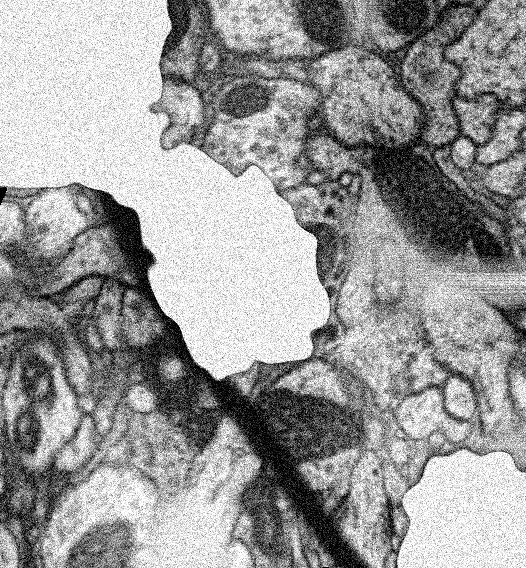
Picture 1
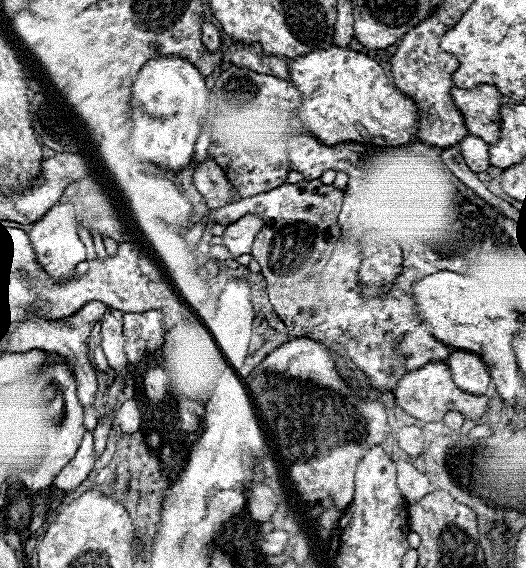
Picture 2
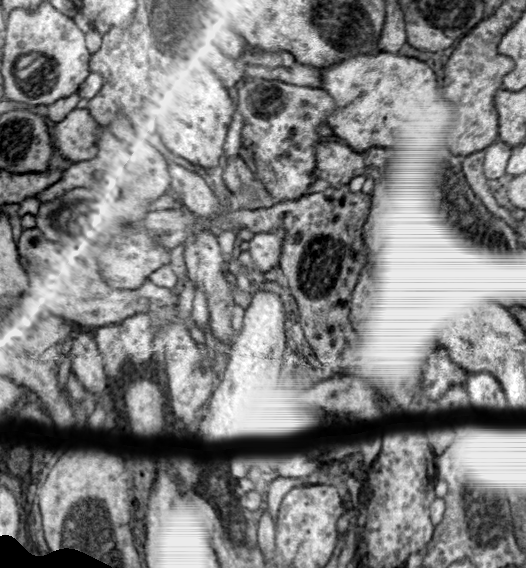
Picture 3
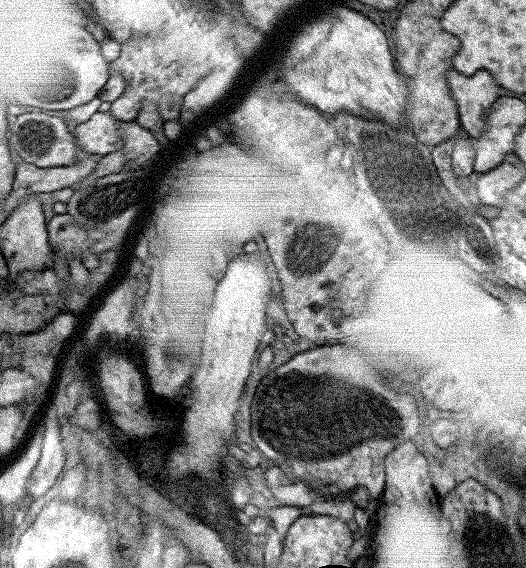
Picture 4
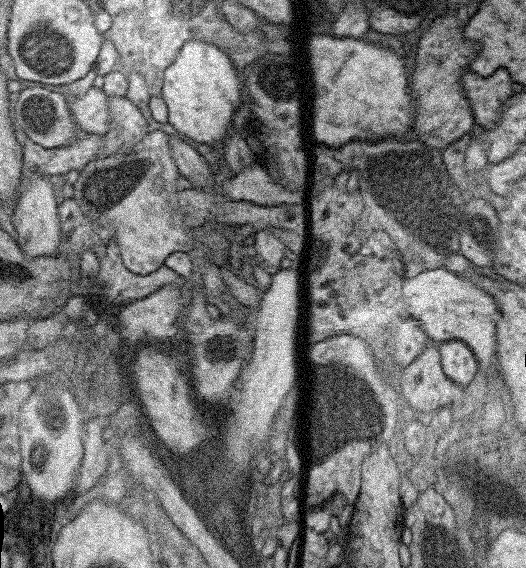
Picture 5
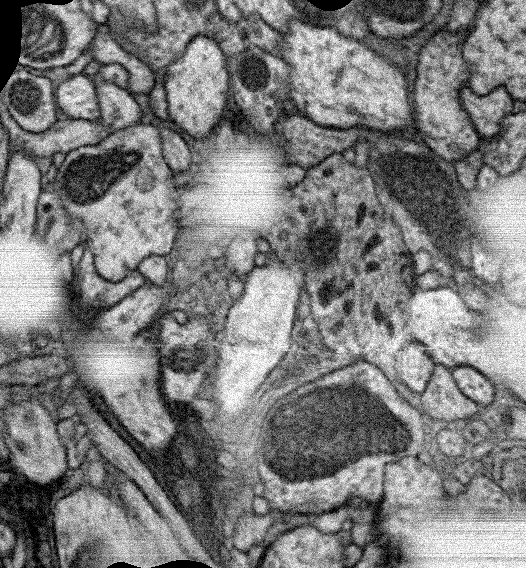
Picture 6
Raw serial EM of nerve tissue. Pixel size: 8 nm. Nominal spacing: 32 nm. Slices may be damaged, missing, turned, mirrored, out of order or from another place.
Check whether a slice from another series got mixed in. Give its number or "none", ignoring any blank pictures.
none

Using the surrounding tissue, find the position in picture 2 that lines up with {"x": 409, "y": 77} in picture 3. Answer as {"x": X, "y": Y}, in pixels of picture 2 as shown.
{"x": 360, "y": 72}

